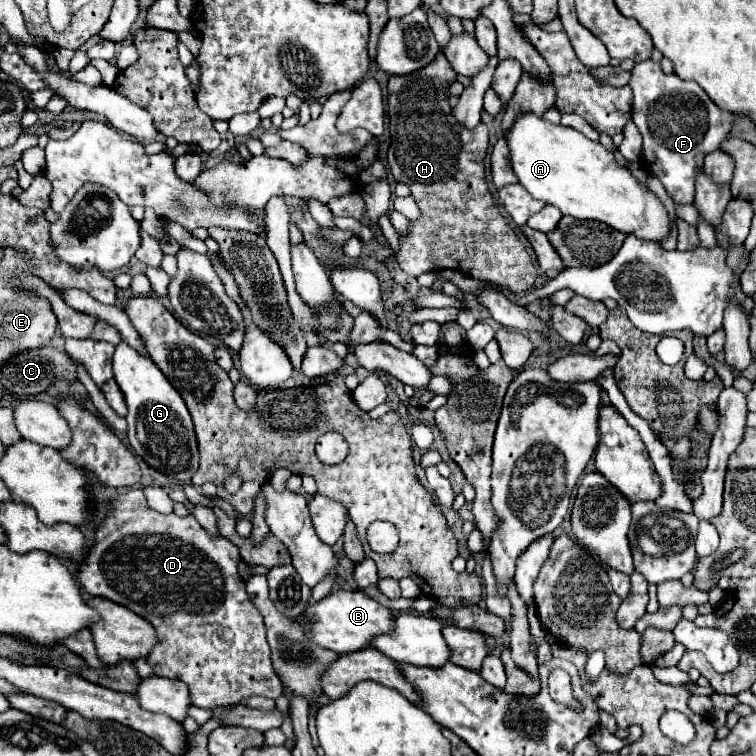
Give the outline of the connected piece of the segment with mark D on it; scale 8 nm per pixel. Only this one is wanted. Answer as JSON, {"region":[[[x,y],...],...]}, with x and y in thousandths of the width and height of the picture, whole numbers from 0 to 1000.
{"region":[[[169,647],[148,663],[148,676],[138,687],[138,694],[130,697],[127,718],[116,731],[116,742],[103,753],[103,769],[116,787],[124,790],[124,784],[130,784],[132,790],[159,798],[198,821],[212,845],[196,869],[204,890],[209,896],[243,901],[251,909],[254,930],[259,935],[286,938],[315,933],[320,925],[336,919],[373,919],[373,903],[357,877],[349,819],[323,782],[323,769],[312,758],[315,742],[317,734],[312,724],[296,710],[278,710],[254,681],[214,681],[196,671],[188,647]]]}

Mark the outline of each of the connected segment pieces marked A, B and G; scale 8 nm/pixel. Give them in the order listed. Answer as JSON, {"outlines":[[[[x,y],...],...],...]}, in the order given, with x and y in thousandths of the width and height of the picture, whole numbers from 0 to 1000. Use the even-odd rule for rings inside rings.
{"outlines":[[[[690,149],[669,187],[680,229],[706,263],[733,271],[759,290],[794,292],[852,319],[873,321],[886,311],[889,290],[878,269],[854,245],[844,242],[828,221],[817,218],[810,200],[775,184],[767,173],[733,165],[706,149]]],[[[452,779],[439,782],[431,792],[405,803],[402,813],[405,813],[402,827],[405,843],[413,851],[444,861],[447,866],[471,864],[481,856],[489,856],[489,848],[497,845],[497,840],[519,837],[521,829],[521,811],[479,782],[452,782]]],[[[167,454],[153,456],[148,483],[151,483],[151,501],[161,515],[169,536],[167,575],[172,591],[201,620],[230,634],[230,642],[249,642],[251,631],[259,626],[265,599],[262,599],[254,552],[243,528],[238,528],[238,520],[222,507],[222,501],[201,480],[201,475],[188,472]]]]}

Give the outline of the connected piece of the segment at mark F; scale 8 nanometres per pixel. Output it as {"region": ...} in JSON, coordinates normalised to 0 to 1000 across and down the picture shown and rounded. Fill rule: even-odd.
{"region":[[[862,78],[841,83],[831,112],[839,120],[836,160],[852,181],[852,224],[876,239],[894,269],[915,269],[921,226],[929,221],[934,202],[952,197],[952,189],[966,179],[976,152],[947,142],[923,110],[902,107],[897,99],[881,99],[873,83]]]}

